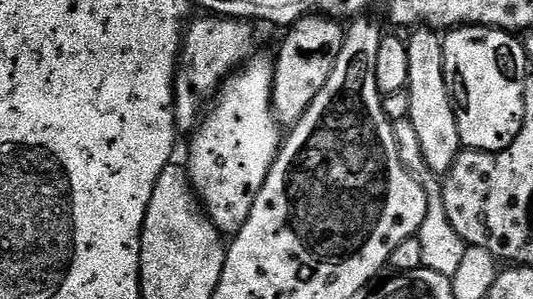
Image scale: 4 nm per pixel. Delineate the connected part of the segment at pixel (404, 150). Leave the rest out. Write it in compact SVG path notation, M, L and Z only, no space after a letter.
M409 119L393 122L393 127L396 147L404 167L420 183L420 187L424 187L424 193L428 195L429 213L425 217L419 233L421 247L424 248L423 268L451 278L460 267L460 262L464 259L468 246L465 241L460 239L455 228L448 222L448 215L444 208L442 181L430 170L424 159L424 151L420 148L420 139L416 136L416 127L412 127Z

